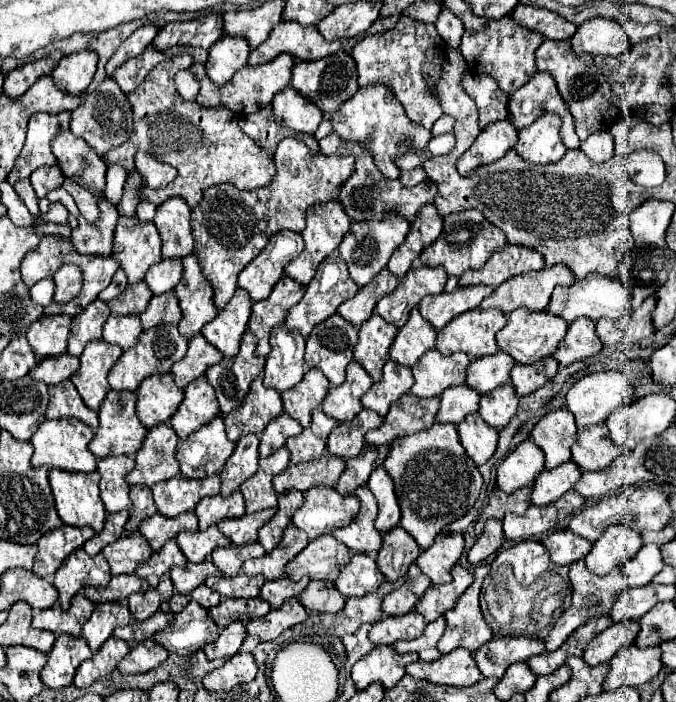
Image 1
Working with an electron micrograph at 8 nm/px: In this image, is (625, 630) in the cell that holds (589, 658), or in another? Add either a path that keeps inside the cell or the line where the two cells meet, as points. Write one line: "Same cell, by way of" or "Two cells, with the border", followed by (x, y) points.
Same cell, by way of (609, 646)

